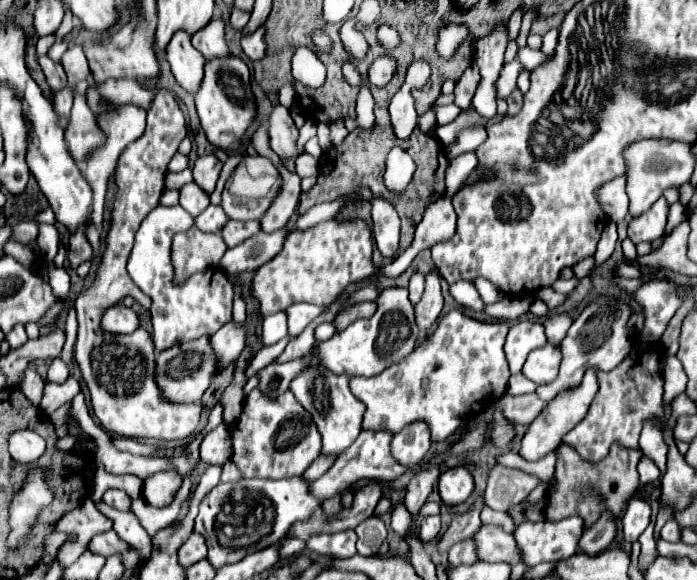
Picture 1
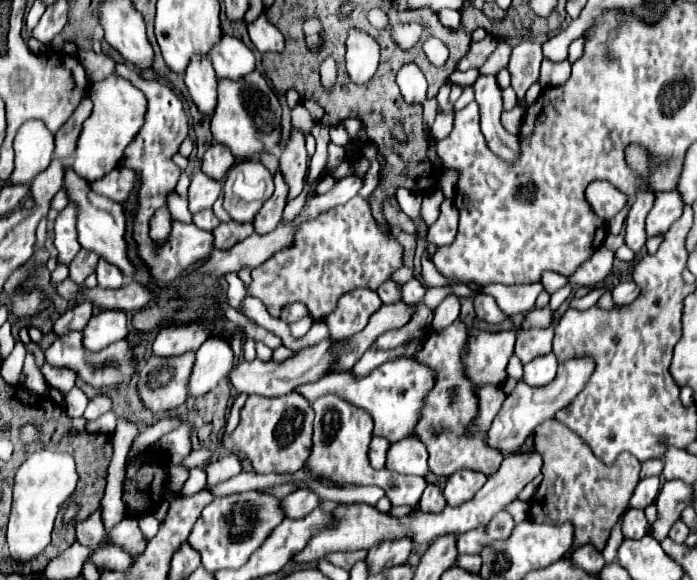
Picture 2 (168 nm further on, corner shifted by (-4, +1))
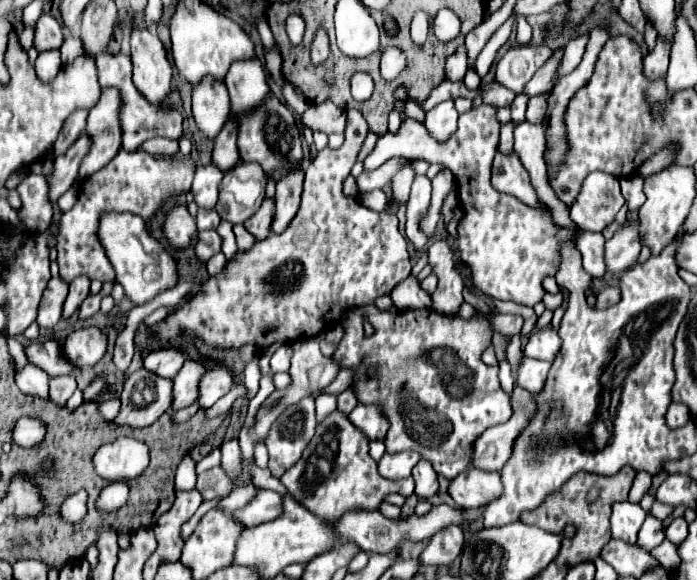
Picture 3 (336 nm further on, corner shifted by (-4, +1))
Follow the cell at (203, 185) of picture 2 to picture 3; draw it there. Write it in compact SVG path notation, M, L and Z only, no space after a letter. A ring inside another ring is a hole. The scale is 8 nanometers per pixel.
M214 164L200 166L196 170L194 182L192 182L192 194L200 208L214 208L218 200L218 184L222 180L222 170Z

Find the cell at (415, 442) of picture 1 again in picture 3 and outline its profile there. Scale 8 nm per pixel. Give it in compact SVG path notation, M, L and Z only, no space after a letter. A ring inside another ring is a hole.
M404 450L396 454L386 452L378 462L378 472L388 480L402 480L412 474L412 466L416 466L418 460L420 454L416 454L414 450Z

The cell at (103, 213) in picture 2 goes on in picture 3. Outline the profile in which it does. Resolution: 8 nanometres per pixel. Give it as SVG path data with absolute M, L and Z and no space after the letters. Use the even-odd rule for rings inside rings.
M104 214L100 218L100 242L104 242L106 254L116 270L116 280L124 286L126 296L132 300L132 304L140 306L150 302L154 296L158 296L164 290L174 288L178 278L178 266L168 248L158 242L154 236L150 236L144 220L134 214Z

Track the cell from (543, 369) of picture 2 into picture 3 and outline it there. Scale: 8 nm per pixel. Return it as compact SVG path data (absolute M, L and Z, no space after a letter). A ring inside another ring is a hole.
M522 358L520 366L518 366L518 376L516 376L516 386L536 394L544 388L544 378L550 370L548 362L542 360L534 360L534 358Z

